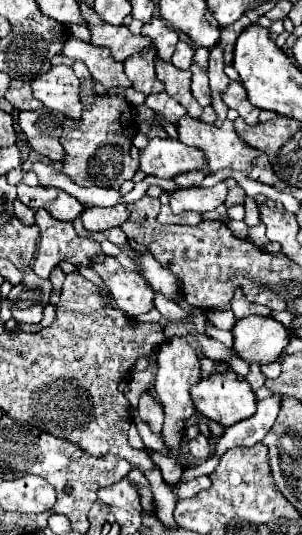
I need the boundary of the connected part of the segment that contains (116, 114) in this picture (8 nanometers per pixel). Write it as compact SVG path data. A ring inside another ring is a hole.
M76 60L72 64L74 72L80 78L80 102L82 102L82 118L80 120L64 120L64 136L60 144L64 148L62 172L72 178L78 186L100 186L100 188L120 188L124 180L130 180L138 172L138 162L130 158L128 150L132 144L132 136L136 134L136 122L130 104L124 102L122 96L98 96L90 88L90 73L86 65Z

